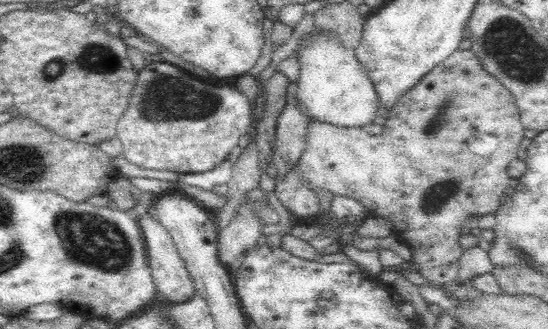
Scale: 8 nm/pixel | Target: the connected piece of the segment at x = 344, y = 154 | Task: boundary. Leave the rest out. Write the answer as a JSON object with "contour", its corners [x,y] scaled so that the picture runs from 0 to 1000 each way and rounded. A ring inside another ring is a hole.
{"contour":[[[834,152],[830,161],[825,161],[823,173],[818,173],[818,182],[797,198],[785,222],[774,228],[752,271],[746,271],[728,301],[728,313],[714,331],[695,407],[675,410],[657,386],[615,383],[562,356],[562,398],[558,398],[557,441],[546,483],[546,520],[573,562],[573,571],[595,574],[608,587],[609,596],[620,593],[650,605],[650,611],[657,611],[664,629],[673,635],[677,653],[701,660],[714,672],[717,711],[746,751],[752,775],[750,790],[759,793],[766,805],[765,827],[781,854],[786,854],[790,866],[803,866],[803,860],[830,854],[832,842],[836,842],[838,784],[845,763],[836,748],[836,729],[832,726],[839,720],[839,696],[847,666],[861,653],[878,657],[901,647],[907,635],[912,635],[912,599],[929,584],[927,556],[931,556],[931,538],[925,529],[925,508],[943,477],[942,462],[953,450],[949,429],[956,419],[956,398],[951,350],[934,280],[927,277],[905,234],[881,207],[874,176],[859,152]],[[883,404],[894,404],[894,410],[909,416],[905,453],[894,471],[887,471],[887,477],[858,459],[858,435],[869,429],[861,416],[865,410],[883,410]]]}

